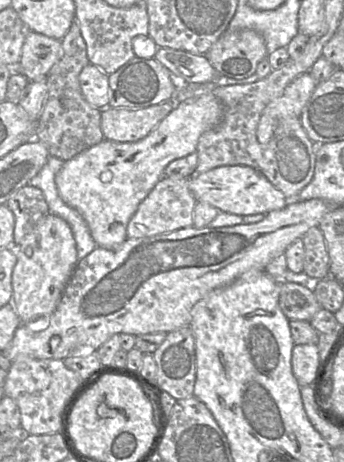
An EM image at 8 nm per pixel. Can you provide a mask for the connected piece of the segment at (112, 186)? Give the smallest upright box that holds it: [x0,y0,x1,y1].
[55,90,223,249]

